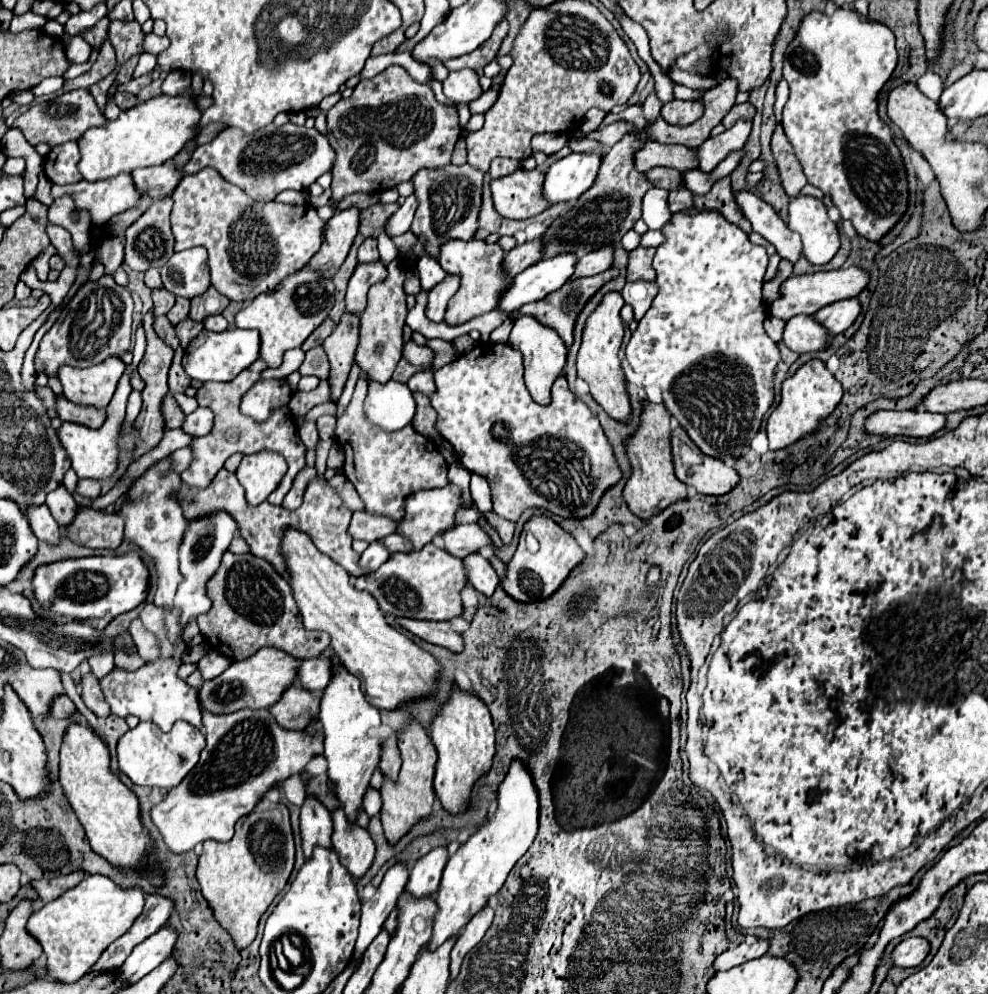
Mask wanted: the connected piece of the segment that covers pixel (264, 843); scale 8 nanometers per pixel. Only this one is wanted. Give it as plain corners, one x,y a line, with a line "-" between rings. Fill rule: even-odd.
262,799
250,815
236,823
236,833
228,843
204,841
204,853
196,869
196,879
204,899
216,915
216,921
230,933
238,951
246,949
254,941
260,917
274,897
286,887
292,867
294,839
288,809
284,805
272,805
266,799
-
222,917
232,917
232,923
224,925

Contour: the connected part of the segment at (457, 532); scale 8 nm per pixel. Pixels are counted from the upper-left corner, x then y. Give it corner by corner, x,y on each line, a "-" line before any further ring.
456,525
454,529
442,533
444,549
454,557
468,557
470,553
478,553
482,547
490,545
490,535
480,525

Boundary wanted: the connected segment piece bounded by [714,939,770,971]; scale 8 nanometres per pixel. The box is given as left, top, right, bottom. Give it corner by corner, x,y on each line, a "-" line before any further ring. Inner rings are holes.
756,939
756,941
744,941
740,945
734,945
730,949
726,949
722,955
716,957
714,961
714,969
718,971
728,971
736,965
742,965
750,959
758,959
768,951
770,943
766,939

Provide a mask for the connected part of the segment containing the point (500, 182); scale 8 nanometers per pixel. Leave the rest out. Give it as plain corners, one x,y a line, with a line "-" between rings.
518,169
512,175
494,179
490,189
496,211
506,219
528,219
542,213
552,205
542,197
542,181
544,173
538,169

